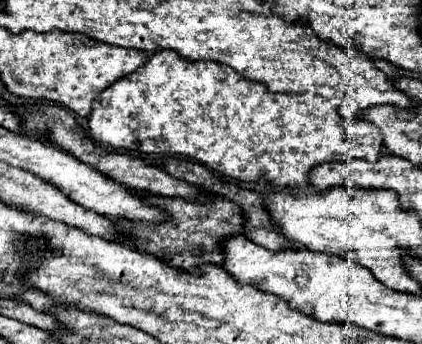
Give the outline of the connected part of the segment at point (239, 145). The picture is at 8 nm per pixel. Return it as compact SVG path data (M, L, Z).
M171 49L153 53L141 69L121 77L119 81L115 81L113 85L109 85L105 91L99 93L99 97L93 101L93 111L89 115L89 135L97 143L105 143L105 145L111 145L111 147L155 153L155 155L183 155L183 157L191 157L191 159L201 161L203 165L207 165L209 169L217 171L225 177L233 177L233 179L239 179L239 181L267 181L267 183L275 183L279 187L305 187L309 183L309 171L311 171L313 165L319 165L319 163L325 163L325 161L349 161L349 159L355 159L355 157L367 159L369 155L377 157L381 147L383 147L381 133L373 123L355 121L355 131L345 131L345 119L323 97L317 97L317 95L315 97L299 97L299 95L293 95L293 93L271 93L271 91L265 91L263 85L247 81L235 69L229 69L227 65L221 65L221 63L215 63L215 61L195 61L193 63L193 61L187 61L187 59L179 57Z

